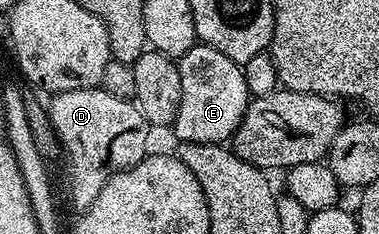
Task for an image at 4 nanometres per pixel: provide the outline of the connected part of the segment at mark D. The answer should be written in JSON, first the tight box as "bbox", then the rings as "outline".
{"bbox":[48,88,152,212],"outline":[[[101,88],[51,93],[49,98],[48,119],[64,151],[64,158],[66,154],[70,161],[70,202],[75,211],[81,212],[100,196],[100,188],[104,188],[113,174],[135,166],[146,157],[152,127],[133,101],[112,96]]]}

